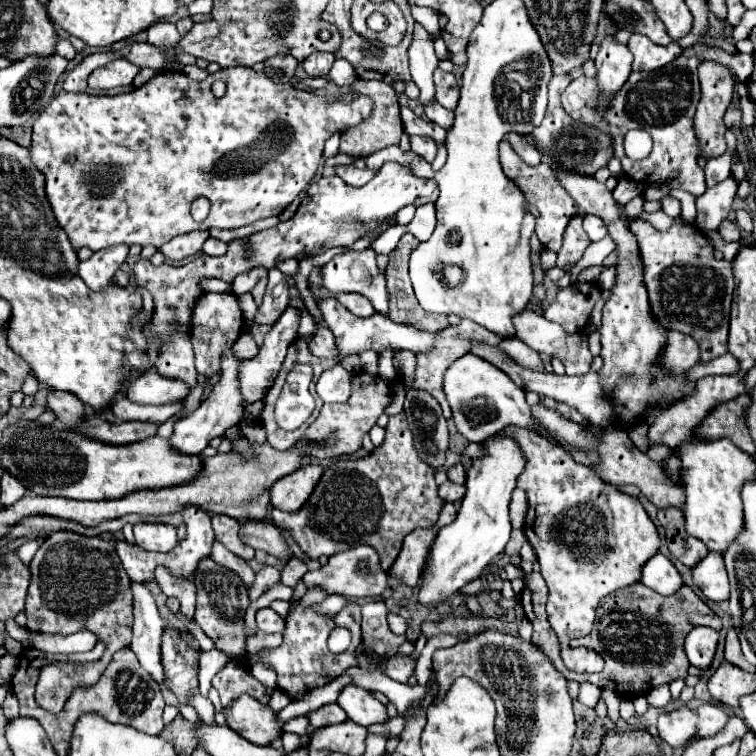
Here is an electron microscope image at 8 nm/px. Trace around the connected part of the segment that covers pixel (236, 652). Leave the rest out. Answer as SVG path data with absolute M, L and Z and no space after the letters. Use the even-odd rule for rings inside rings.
M211 557L199 561L199 569L195 571L195 585L197 585L197 611L195 621L203 629L207 637L217 643L217 649L229 653L231 657L245 655L245 631L243 631L243 615L249 607L247 587L237 573L225 569L223 565L215 563Z

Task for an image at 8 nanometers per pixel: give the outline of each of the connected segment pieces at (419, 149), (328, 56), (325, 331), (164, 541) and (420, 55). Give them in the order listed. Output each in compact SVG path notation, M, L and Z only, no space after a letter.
M413 135L411 137L411 151L419 153L419 155L427 155L427 153L437 153L437 141L431 137L423 137L423 135Z
M321 51L321 53L311 53L311 55L303 61L303 67L305 67L307 75L311 75L311 77L325 77L325 75L329 73L333 61L335 61L333 53Z
M319 327L315 337L309 341L309 345L317 357L329 357L329 359L339 357L339 349L335 345L335 335L331 333L329 327Z
M135 523L135 543L147 551L171 551L177 545L177 529L167 523Z
M415 23L415 35L409 45L409 69L411 79L417 83L421 97L419 101L431 101L435 93L433 85L433 69L437 67L439 59L433 51L431 35L423 29L421 23Z

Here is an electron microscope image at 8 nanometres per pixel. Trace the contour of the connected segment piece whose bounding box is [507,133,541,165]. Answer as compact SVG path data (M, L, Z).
M509 133L507 141L511 141L511 145L515 145L515 151L519 153L519 157L525 163L529 163L529 165L541 163L541 153L533 145L527 145L527 141L523 141L523 137L519 137L519 133Z

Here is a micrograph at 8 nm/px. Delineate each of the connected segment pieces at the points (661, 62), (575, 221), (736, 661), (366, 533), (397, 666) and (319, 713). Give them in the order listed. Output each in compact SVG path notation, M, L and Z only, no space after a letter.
M637 33L629 37L627 47L635 57L633 59L633 71L661 69L681 55L681 47L677 43L657 45L649 37L643 37L643 35L637 35Z
M581 213L573 215L573 217L569 219L569 225L567 225L565 233L563 233L563 245L561 245L559 257L557 257L557 265L563 267L563 269L569 265L569 261L567 261L569 255L579 255L579 257L577 257L577 261L579 261L581 255L583 255L583 251L585 251L587 245L591 243L589 237L587 237L587 233L583 231L581 221L583 221L583 215L581 215Z
M729 629L727 633L727 639L725 639L725 659L731 661L733 665L745 669L745 671L755 671L753 665L749 665L741 653L741 647L739 647L739 639L737 639L737 633L733 629Z
M405 411L391 415L385 431L387 431L387 435L385 435L385 441L381 443L381 447L377 447L373 453L361 457L359 463L357 463L357 459L345 459L345 457L335 459L333 465L329 465L323 471L319 483L315 485L313 493L309 495L309 499L305 501L305 505L299 511L285 513L285 511L271 507L273 523L279 529L289 531L291 537L295 539L295 543L307 553L309 559L319 559L321 555L331 557L335 553L341 553L355 545L365 543L365 545L371 545L373 549L377 549L377 553L381 557L381 565L387 571L393 565L393 561L397 559L403 537L407 533L411 533L415 527L431 527L437 523L445 501L437 493L433 467L427 465L425 461L421 461L417 455L413 431L409 429Z
M393 655L389 661L387 661L387 675L399 683L407 683L407 679L411 677L413 673L413 659L409 655Z
M329 703L329 705L323 705L315 711L309 711L307 719L315 729L319 729L319 727L325 727L325 725L343 723L347 719L347 713L337 703Z

